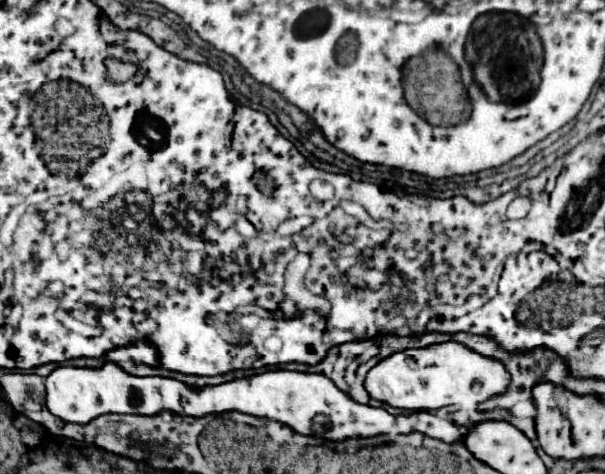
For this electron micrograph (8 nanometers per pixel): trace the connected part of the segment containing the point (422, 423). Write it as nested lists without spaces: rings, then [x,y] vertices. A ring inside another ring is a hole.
[[[106,362],[100,368],[76,368],[58,366],[46,378],[46,406],[48,410],[74,424],[88,424],[100,414],[160,414],[174,412],[182,416],[206,416],[226,410],[240,410],[246,414],[278,420],[300,434],[316,434],[316,416],[322,416],[322,430],[328,426],[328,440],[344,438],[370,438],[378,434],[410,434],[418,431],[430,438],[444,440],[448,444],[462,440],[458,426],[446,418],[438,418],[430,412],[412,412],[392,416],[384,408],[372,408],[354,402],[340,392],[324,374],[296,372],[296,370],[268,370],[248,378],[236,378],[218,386],[192,388],[176,378],[164,376],[132,376],[114,362]]]

